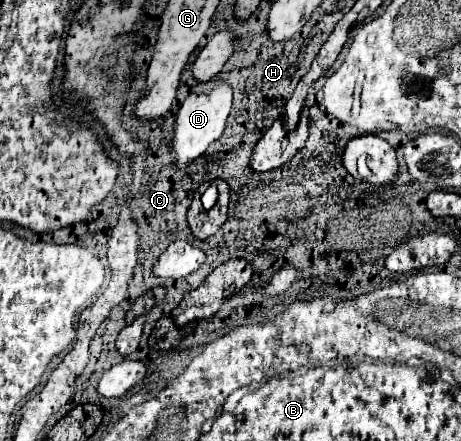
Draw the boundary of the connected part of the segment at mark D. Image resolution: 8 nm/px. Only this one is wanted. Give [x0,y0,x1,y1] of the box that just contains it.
[172,82,232,170]

